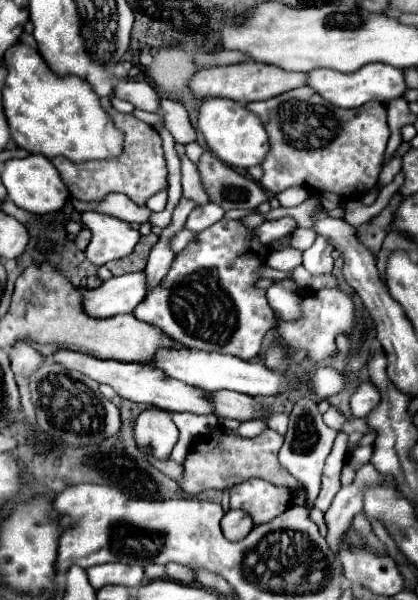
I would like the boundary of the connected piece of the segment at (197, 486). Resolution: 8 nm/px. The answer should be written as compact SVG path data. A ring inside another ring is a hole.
M216 427L208 437L200 437L192 445L184 461L184 475L178 481L178 485L184 493L196 495L206 489L226 489L230 485L242 483L244 479L260 477L278 487L288 487L296 491L300 489L300 483L296 483L296 479L292 479L292 475L288 475L288 471L284 471L284 467L278 461L278 451L282 443L284 443L284 435L272 429L262 431L254 439L244 439L244 437L236 437L232 431L224 427Z

